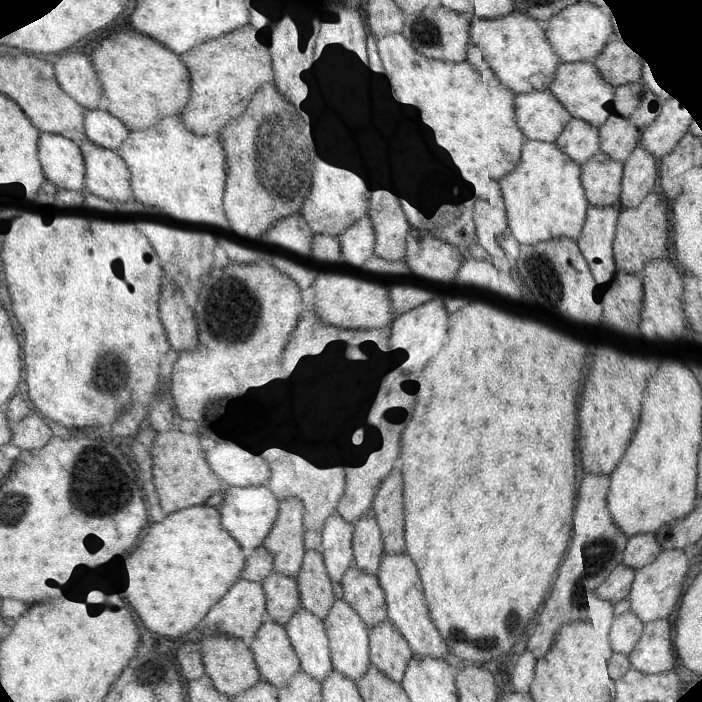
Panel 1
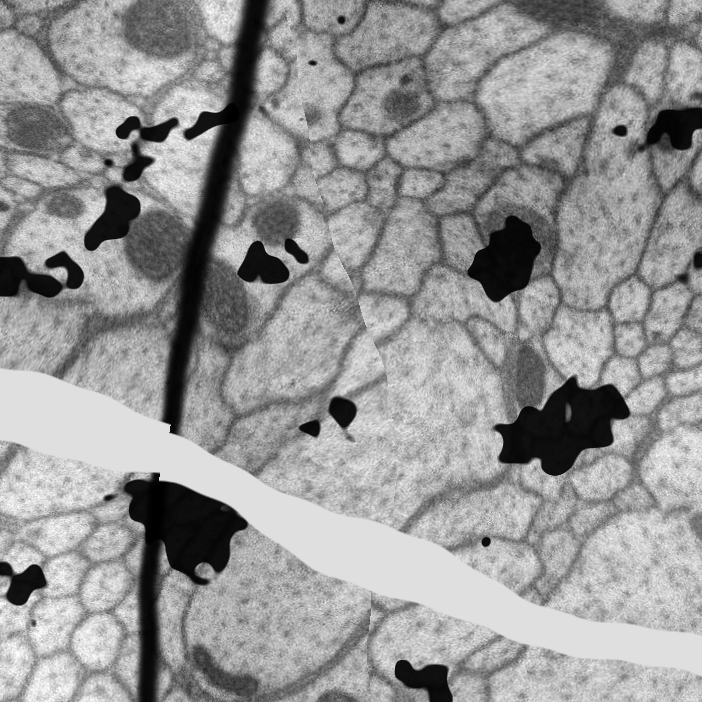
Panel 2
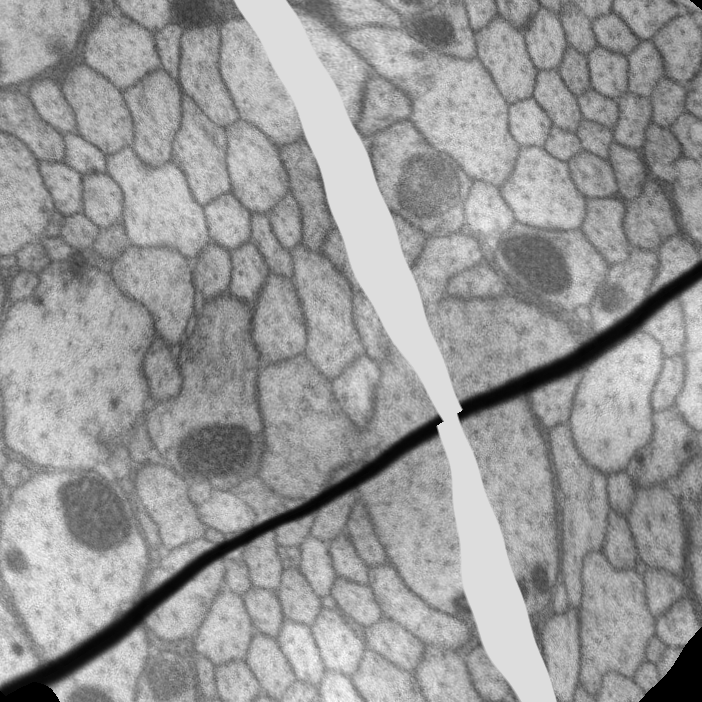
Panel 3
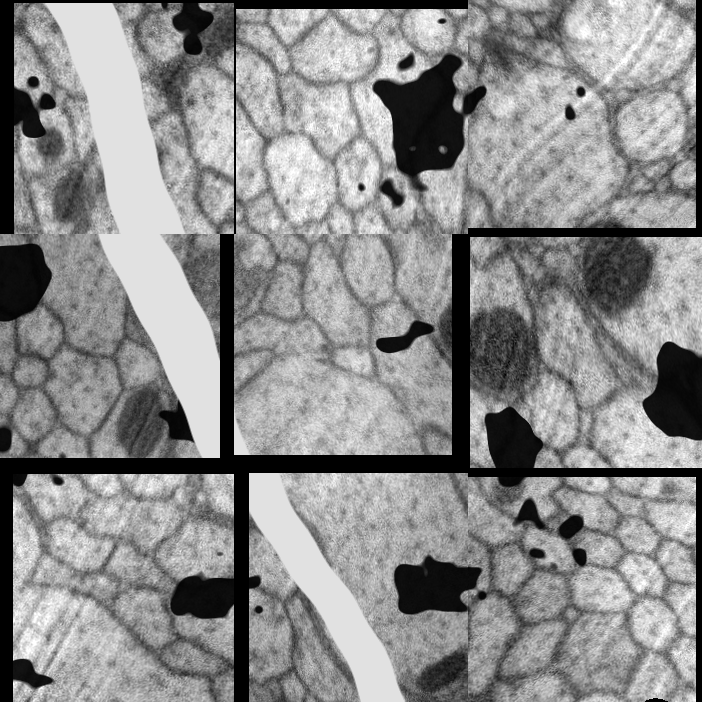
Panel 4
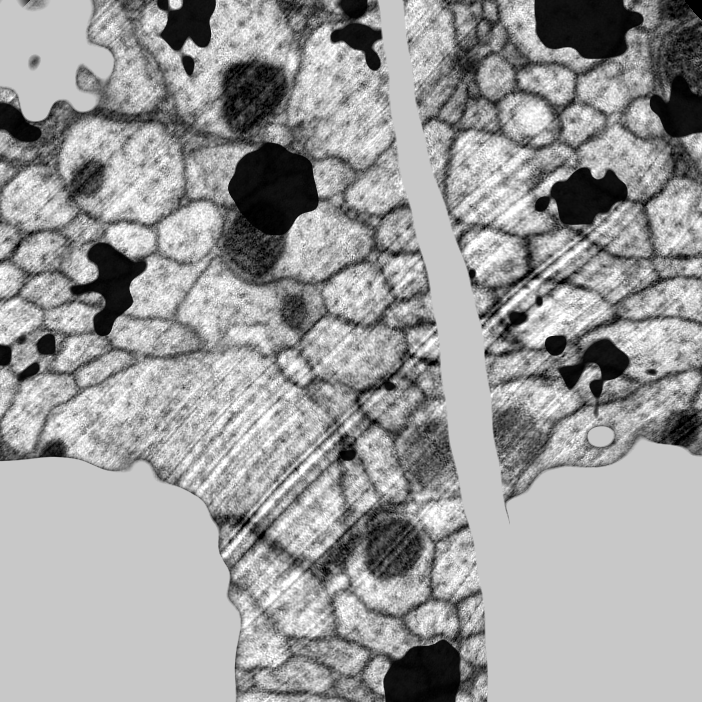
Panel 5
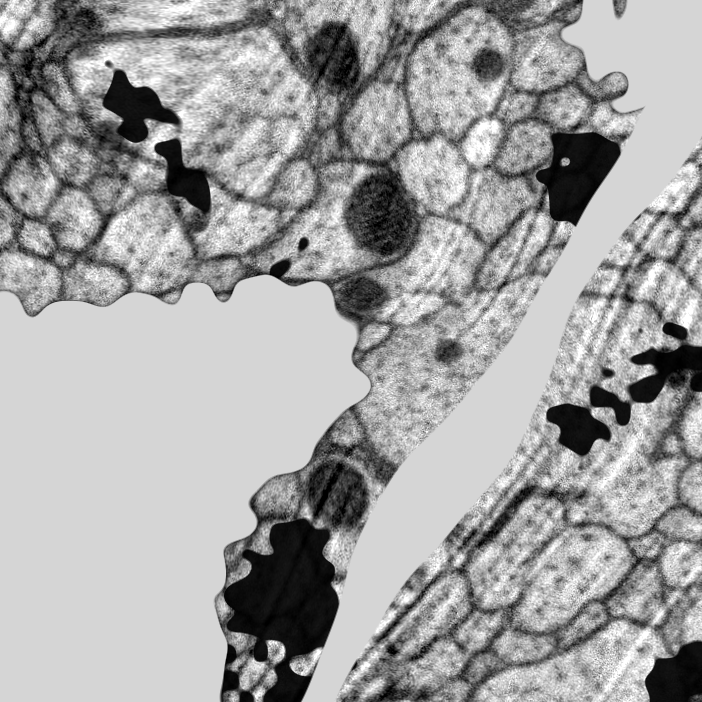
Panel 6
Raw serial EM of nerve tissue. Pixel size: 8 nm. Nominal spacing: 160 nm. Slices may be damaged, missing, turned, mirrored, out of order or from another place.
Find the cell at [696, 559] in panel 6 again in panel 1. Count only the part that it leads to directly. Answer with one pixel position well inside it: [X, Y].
[655, 593]

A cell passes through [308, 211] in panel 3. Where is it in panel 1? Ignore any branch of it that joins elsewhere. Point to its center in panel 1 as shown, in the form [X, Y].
[389, 221]

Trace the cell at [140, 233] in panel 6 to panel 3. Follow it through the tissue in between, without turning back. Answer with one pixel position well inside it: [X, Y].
[163, 204]

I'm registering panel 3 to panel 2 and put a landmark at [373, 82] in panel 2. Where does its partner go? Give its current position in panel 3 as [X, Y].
[185, 141]

